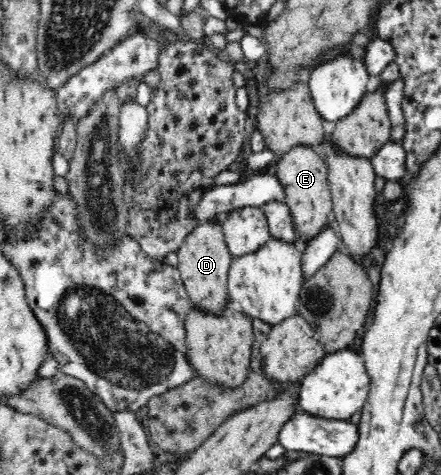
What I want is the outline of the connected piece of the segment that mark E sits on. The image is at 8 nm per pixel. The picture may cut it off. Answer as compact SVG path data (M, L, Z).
M295 145L288 151L281 153L277 159L276 175L281 185L285 187L285 202L293 215L293 223L297 227L300 247L307 244L319 230L326 228L326 224L333 215L332 196L327 180L327 165L323 157L319 156L311 145Z

